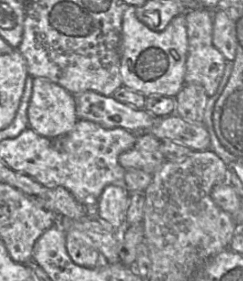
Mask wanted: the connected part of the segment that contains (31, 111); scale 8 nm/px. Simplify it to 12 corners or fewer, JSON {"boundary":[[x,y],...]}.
{"boundary":[[32,78],[28,128],[55,138],[78,117],[75,96]]}

